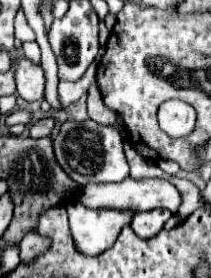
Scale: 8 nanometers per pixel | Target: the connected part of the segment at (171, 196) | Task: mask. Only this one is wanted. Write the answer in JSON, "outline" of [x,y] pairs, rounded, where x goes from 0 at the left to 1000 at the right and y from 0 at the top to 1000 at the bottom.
{"outline":[[[583,647],[564,662],[422,662],[393,698],[374,698],[374,727],[431,748],[469,741],[545,741],[564,755],[640,755],[687,763],[725,748],[791,748],[839,763],[858,741],[858,691],[791,647]]]}

